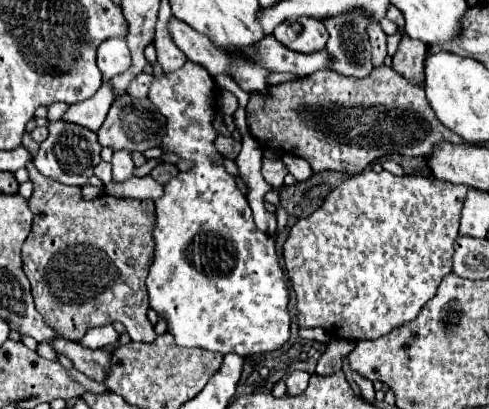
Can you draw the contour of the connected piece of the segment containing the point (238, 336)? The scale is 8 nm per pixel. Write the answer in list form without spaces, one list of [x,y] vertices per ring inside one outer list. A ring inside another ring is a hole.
[[[186,61],[184,69],[178,69],[174,73],[166,73],[162,79],[154,79],[152,87],[150,87],[150,101],[160,109],[162,115],[166,115],[168,119],[168,131],[166,131],[166,137],[164,137],[164,143],[174,143],[172,145],[172,151],[178,153],[182,159],[186,161],[192,161],[194,167],[188,171],[188,173],[178,173],[174,179],[170,179],[166,185],[164,185],[164,195],[156,201],[156,229],[154,229],[154,239],[156,239],[156,251],[154,251],[154,261],[150,265],[150,273],[148,273],[148,279],[146,279],[146,287],[148,287],[148,299],[150,299],[150,307],[158,311],[158,315],[166,317],[168,321],[168,331],[176,337],[176,343],[180,347],[202,347],[202,349],[208,349],[208,351],[218,351],[222,355],[226,353],[238,353],[242,357],[250,357],[254,353],[268,353],[268,351],[274,351],[278,347],[282,347],[288,337],[290,337],[290,313],[286,309],[288,305],[288,289],[286,289],[286,283],[284,283],[284,273],[280,269],[280,263],[278,263],[278,255],[276,255],[276,249],[274,249],[274,239],[262,231],[258,231],[258,227],[254,225],[254,219],[252,219],[252,211],[250,211],[250,205],[246,201],[246,195],[238,189],[236,181],[232,175],[228,175],[222,167],[222,155],[216,153],[212,141],[216,139],[216,131],[212,127],[212,119],[214,115],[218,113],[216,111],[216,83],[214,79],[210,77],[210,73],[198,65],[198,63],[192,63],[192,61]]]

